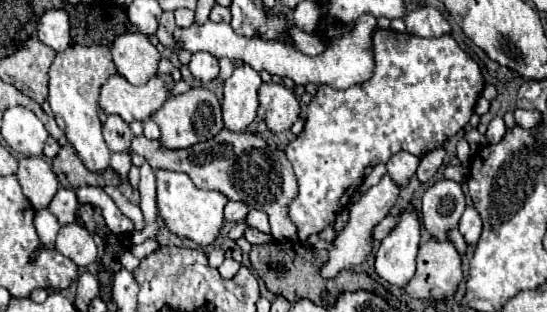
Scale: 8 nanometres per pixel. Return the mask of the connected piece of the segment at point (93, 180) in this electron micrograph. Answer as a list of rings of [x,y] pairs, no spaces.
[[[68,144],[64,148],[60,148],[58,156],[52,162],[52,170],[54,174],[62,180],[60,184],[64,188],[80,188],[80,186],[120,186],[126,180],[120,178],[112,168],[106,168],[104,172],[92,172],[88,170],[78,152]]]

